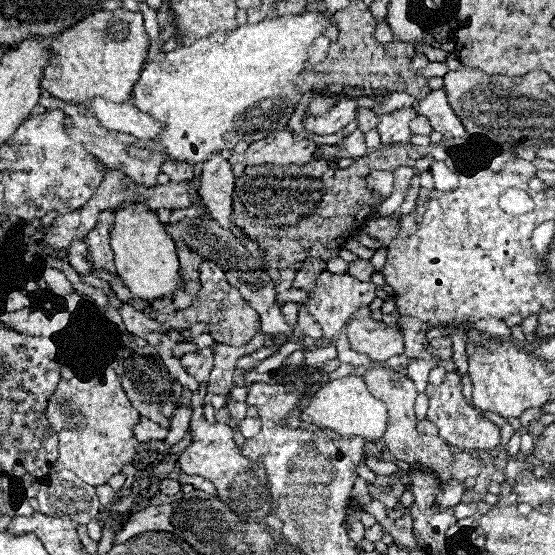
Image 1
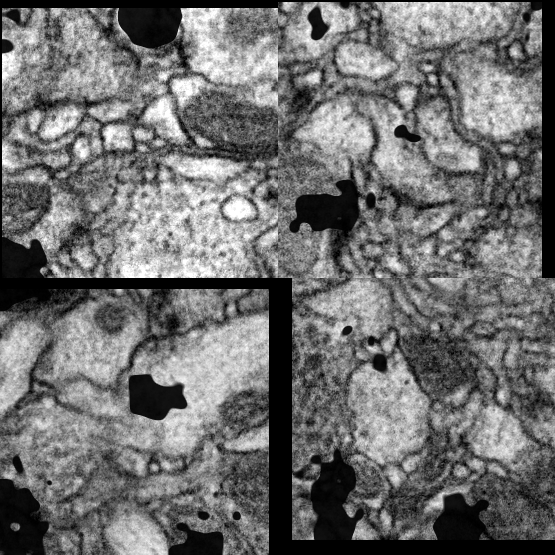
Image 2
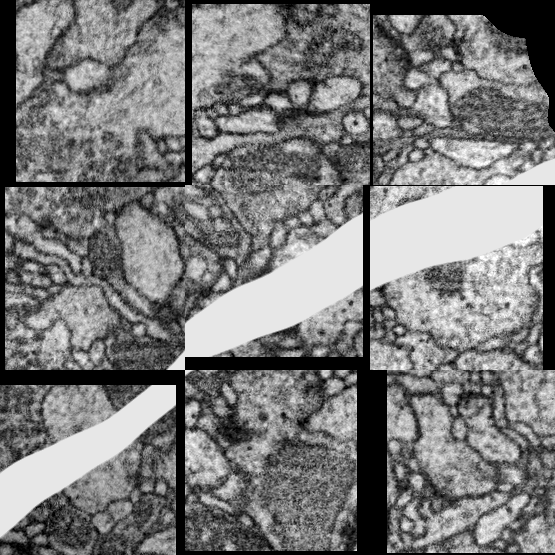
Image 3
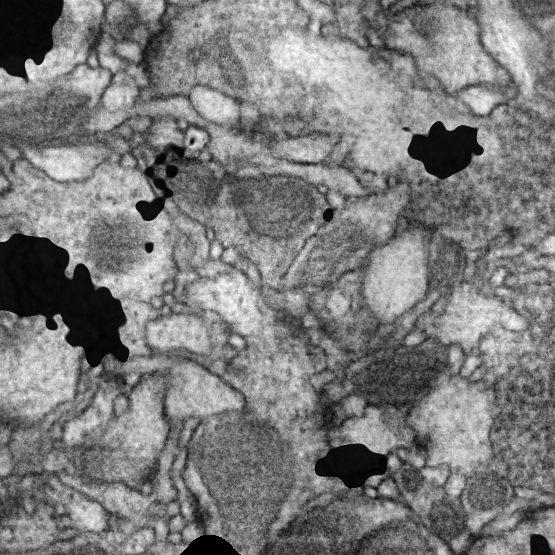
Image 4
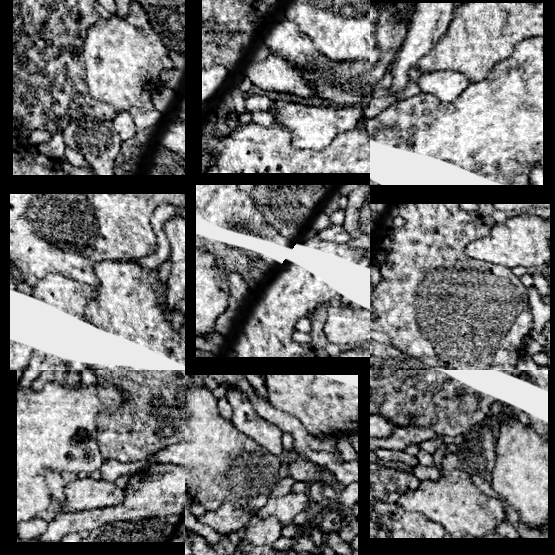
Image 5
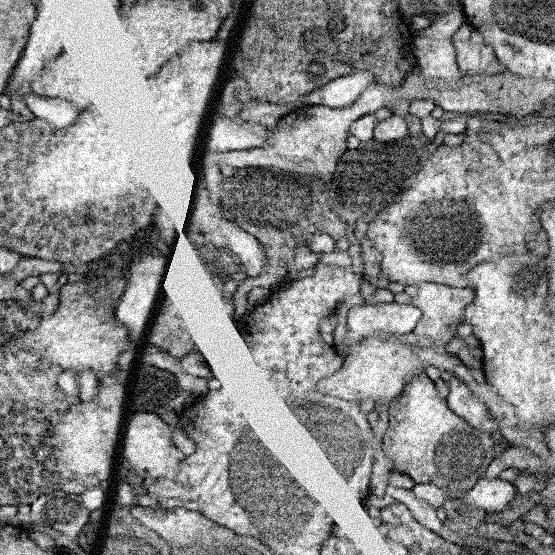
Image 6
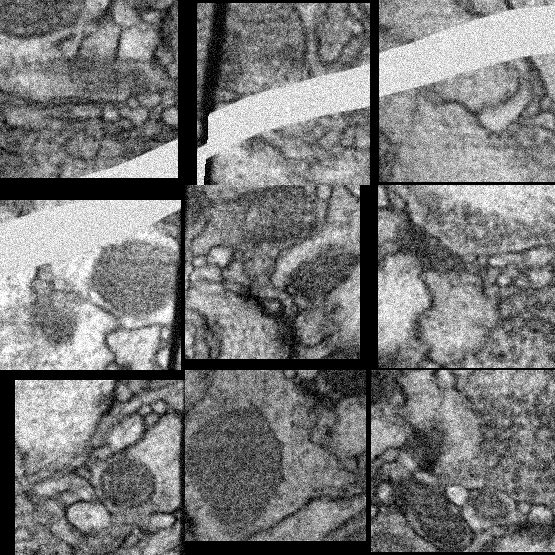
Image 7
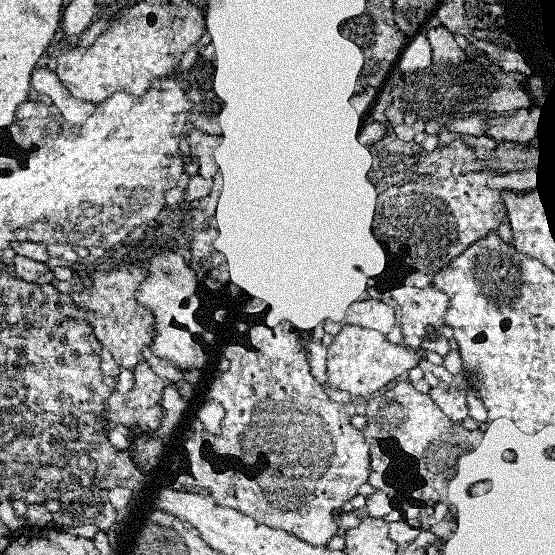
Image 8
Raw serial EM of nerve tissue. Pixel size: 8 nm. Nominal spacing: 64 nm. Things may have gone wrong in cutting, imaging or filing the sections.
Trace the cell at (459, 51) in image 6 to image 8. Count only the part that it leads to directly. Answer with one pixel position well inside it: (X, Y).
(445, 50)

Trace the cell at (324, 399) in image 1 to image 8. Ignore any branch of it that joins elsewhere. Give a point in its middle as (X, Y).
(362, 361)

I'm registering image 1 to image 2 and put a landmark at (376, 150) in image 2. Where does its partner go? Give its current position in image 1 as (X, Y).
(390, 426)

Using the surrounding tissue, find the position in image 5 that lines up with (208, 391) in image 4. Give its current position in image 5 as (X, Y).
(501, 245)

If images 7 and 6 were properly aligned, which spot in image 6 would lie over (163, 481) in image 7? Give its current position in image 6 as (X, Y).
(425, 450)

